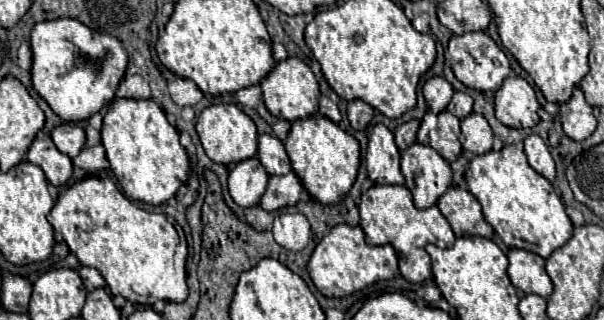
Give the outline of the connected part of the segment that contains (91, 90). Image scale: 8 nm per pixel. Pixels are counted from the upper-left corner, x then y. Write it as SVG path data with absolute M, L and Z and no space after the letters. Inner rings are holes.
M74 18L38 22L30 34L30 46L32 46L32 86L48 102L52 112L58 114L66 122L88 120L90 114L100 112L104 104L112 102L114 92L128 66L126 48L118 38L96 32Z

